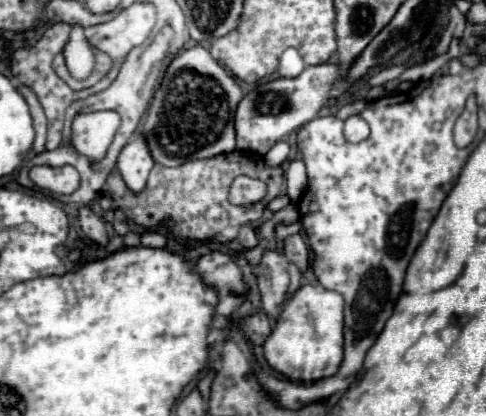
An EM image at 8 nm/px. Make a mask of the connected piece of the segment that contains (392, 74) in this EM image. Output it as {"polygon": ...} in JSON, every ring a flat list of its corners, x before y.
{"polygon":[[400,64,400,66,390,66,390,68,384,68,384,70,380,70,378,74,374,74,372,78,370,78,370,84,372,86,380,86,380,84,386,84,386,82,390,82,390,80,396,80,396,78,400,78,400,74,404,72,404,70,408,70,410,66,406,64]]}

